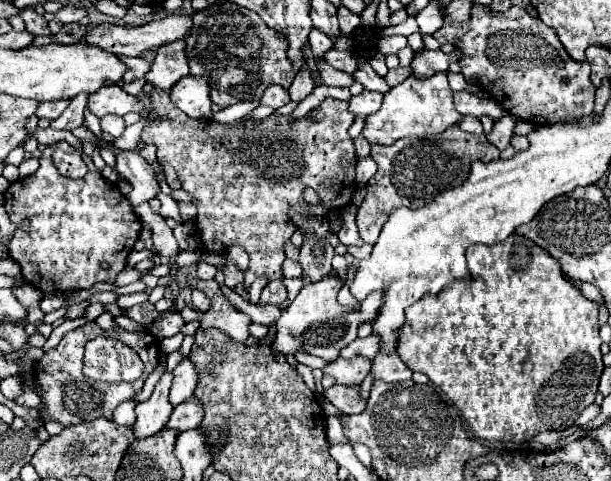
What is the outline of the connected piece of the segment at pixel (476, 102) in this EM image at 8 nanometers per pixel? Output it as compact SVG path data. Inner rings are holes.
M458 91L454 95L454 103L456 103L458 113L462 113L462 115L472 115L472 117L490 115L494 121L506 115L506 111L494 99L482 101L482 99L478 99L476 95L472 95L468 91Z

